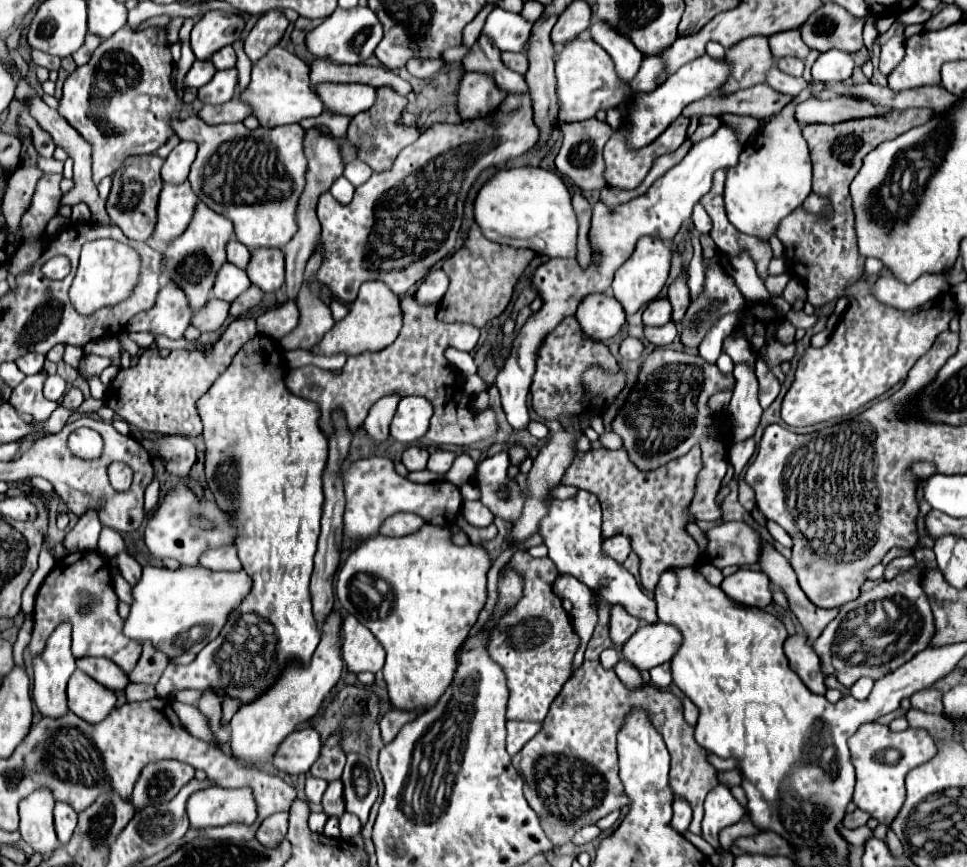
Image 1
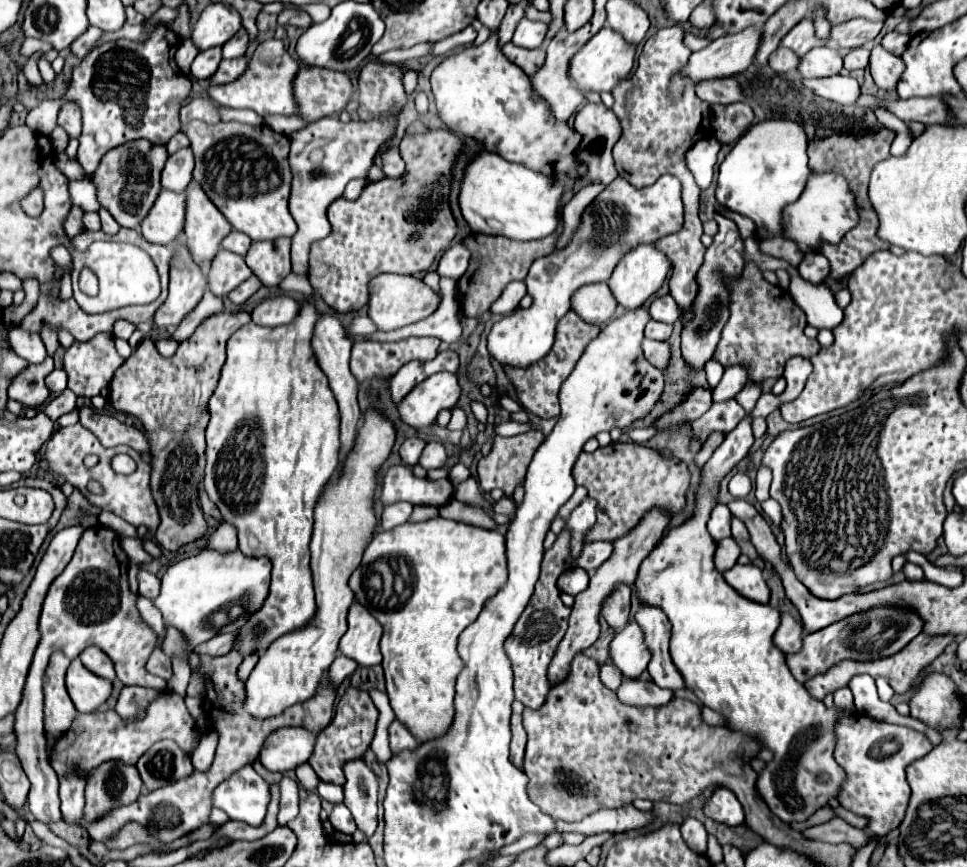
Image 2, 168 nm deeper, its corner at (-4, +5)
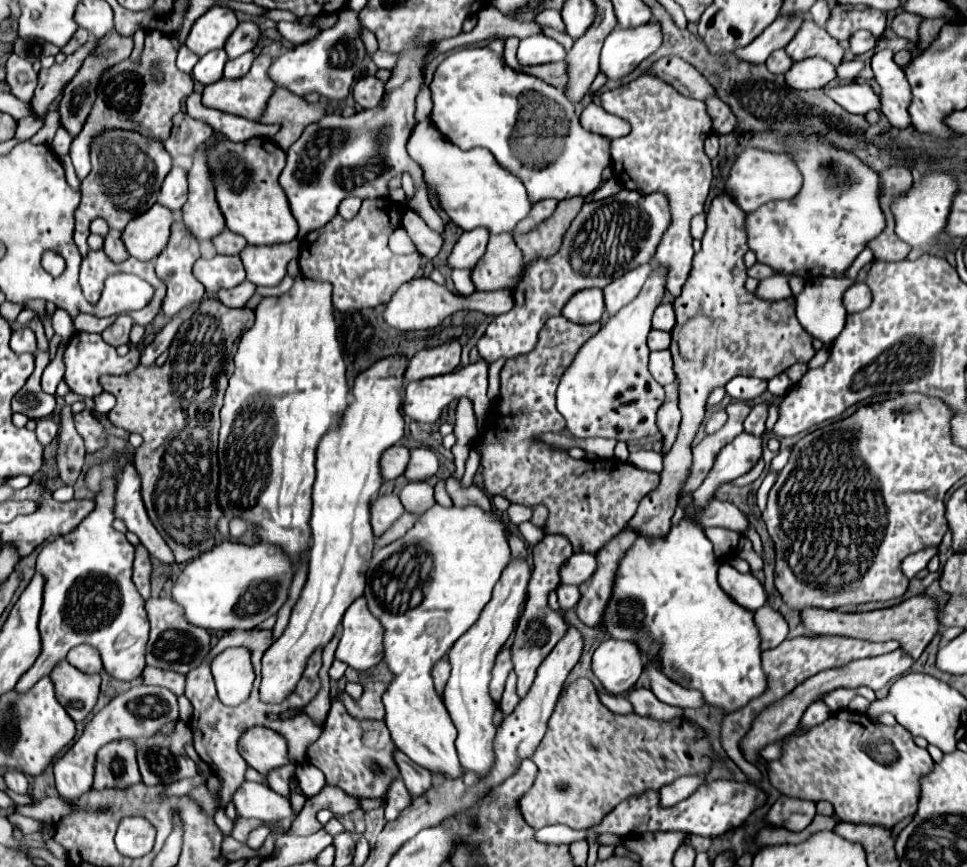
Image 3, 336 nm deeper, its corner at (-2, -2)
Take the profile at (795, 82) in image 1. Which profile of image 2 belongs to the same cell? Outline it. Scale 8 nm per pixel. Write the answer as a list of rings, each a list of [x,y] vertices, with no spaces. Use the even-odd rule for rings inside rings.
[[[831,76],[831,78],[803,78],[803,86],[811,90],[813,94],[831,100],[835,104],[855,104],[855,98],[859,96],[859,84],[851,76]]]

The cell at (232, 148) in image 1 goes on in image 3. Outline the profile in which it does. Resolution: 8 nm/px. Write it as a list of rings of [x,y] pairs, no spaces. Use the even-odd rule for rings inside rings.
[[[221,135],[221,141],[209,149],[209,167],[229,231],[243,235],[249,245],[285,243],[297,237],[297,221],[277,181],[285,167],[285,151],[273,139],[257,137],[247,143],[233,143]]]

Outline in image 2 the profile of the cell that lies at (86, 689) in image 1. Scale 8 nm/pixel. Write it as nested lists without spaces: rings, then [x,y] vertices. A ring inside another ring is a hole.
[[[79,658],[67,670],[67,692],[79,712],[95,712],[111,696],[113,684],[89,672]]]

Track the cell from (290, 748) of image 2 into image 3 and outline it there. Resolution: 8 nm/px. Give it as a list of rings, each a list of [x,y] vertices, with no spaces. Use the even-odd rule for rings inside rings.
[[[251,727],[239,739],[239,753],[241,757],[257,769],[261,775],[269,773],[277,765],[285,765],[287,759],[287,741],[267,729],[267,727]]]

